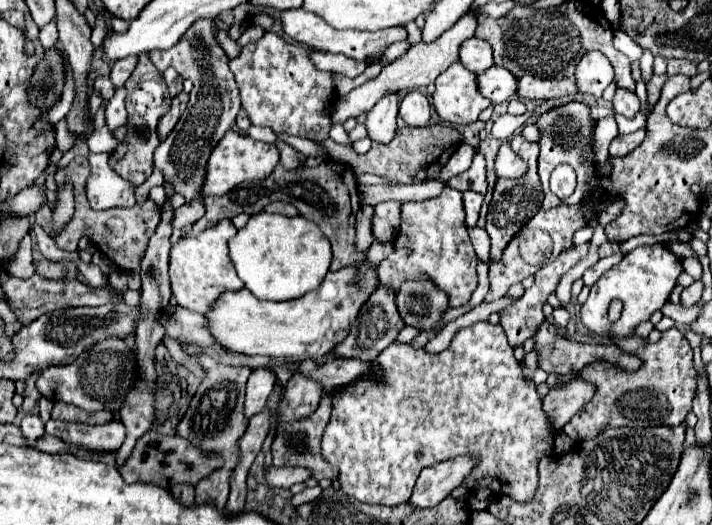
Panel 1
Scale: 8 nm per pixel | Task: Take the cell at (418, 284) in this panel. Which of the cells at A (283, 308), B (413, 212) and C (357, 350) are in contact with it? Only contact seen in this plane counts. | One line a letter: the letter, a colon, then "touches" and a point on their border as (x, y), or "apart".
A: apart
B: touches (431, 281)
C: touches (398, 310)

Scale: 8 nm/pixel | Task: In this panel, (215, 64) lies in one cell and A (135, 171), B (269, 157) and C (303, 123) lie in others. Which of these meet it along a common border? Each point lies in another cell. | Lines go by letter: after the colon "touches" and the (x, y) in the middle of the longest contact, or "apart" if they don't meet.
A: touches (153, 64)
B: touches (207, 162)
C: touches (235, 82)

